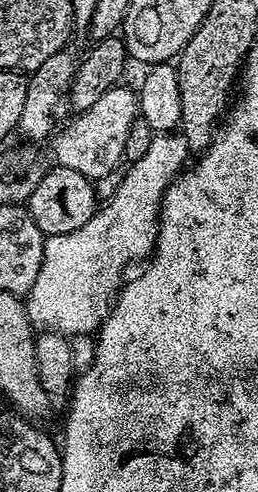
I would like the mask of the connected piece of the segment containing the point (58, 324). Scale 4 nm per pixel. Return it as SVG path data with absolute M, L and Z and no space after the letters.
M178 131L156 134L153 142L149 142L149 150L126 165L127 173L118 177L115 192L106 197L104 204L107 205L96 207L93 218L85 226L44 239L41 268L25 297L27 316L36 329L48 328L71 338L75 375L93 362L92 334L98 333L103 319L111 312L125 280L123 271L134 260L146 261L155 251L163 195L188 163L187 156L187 140Z

